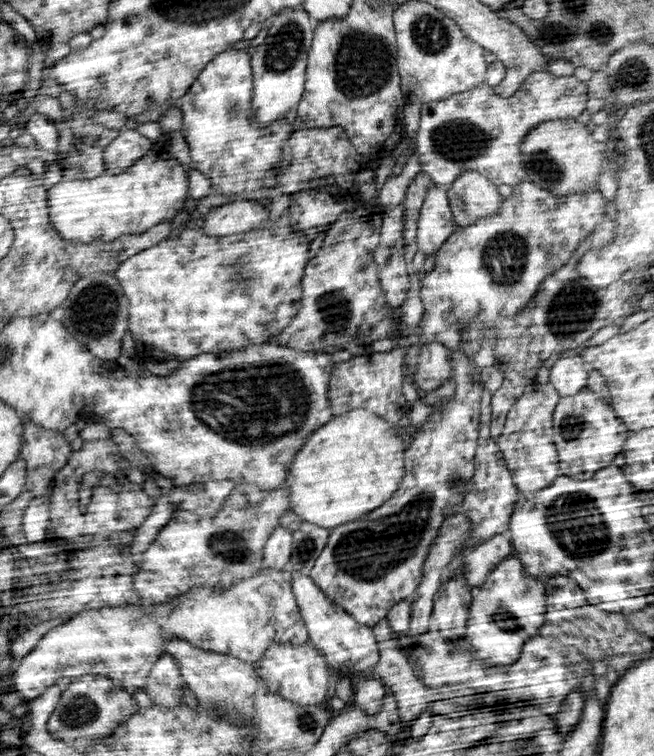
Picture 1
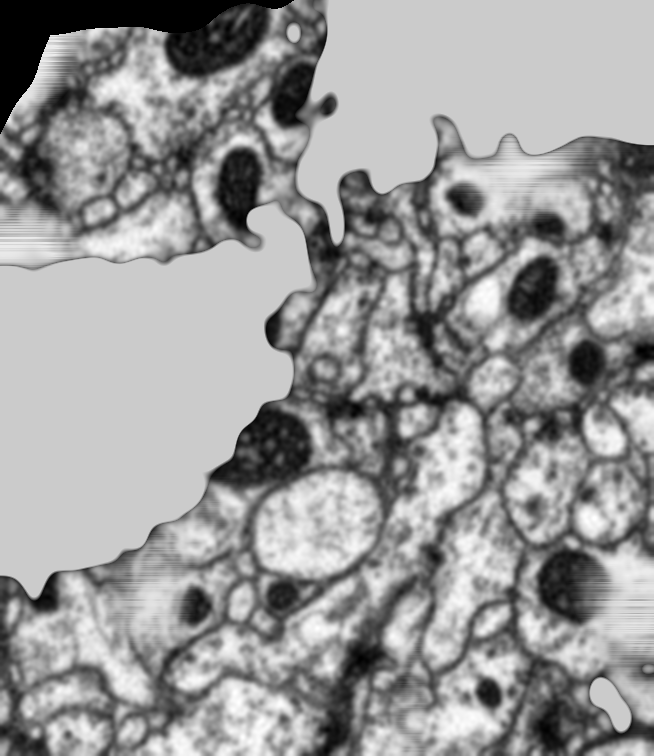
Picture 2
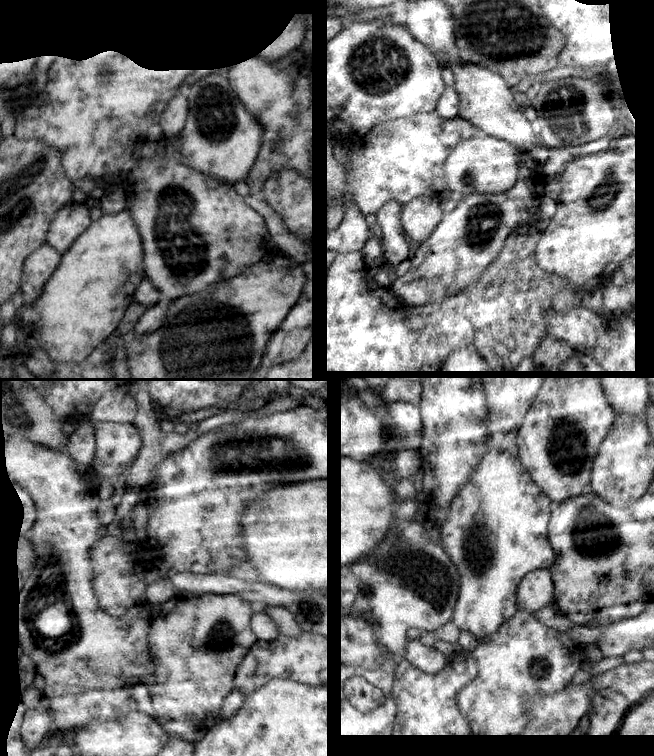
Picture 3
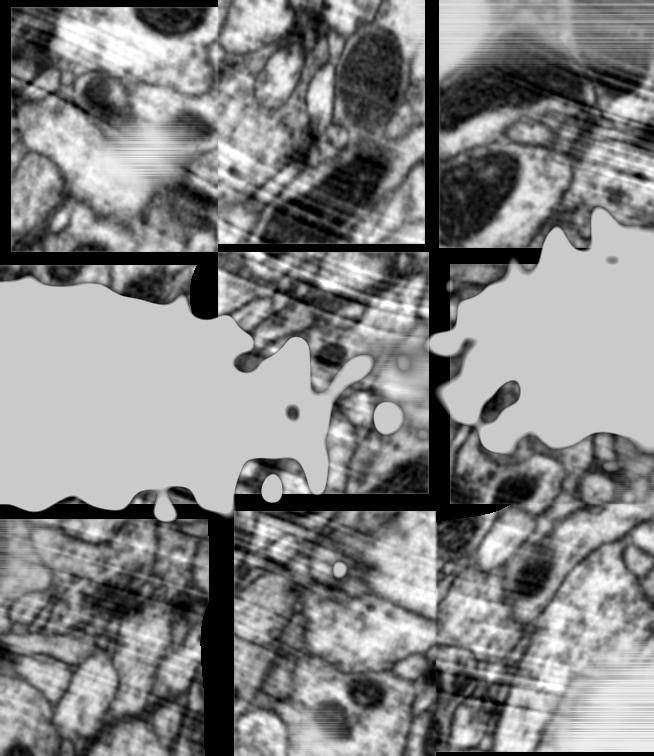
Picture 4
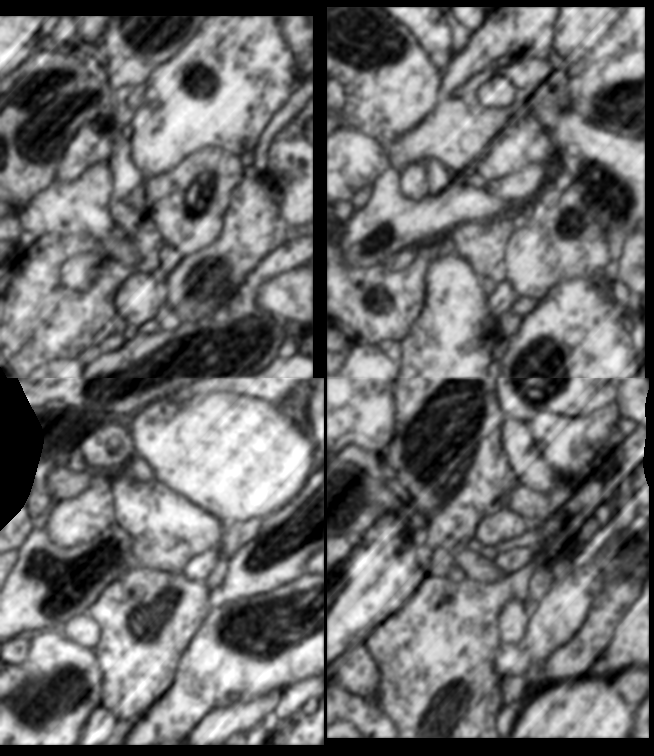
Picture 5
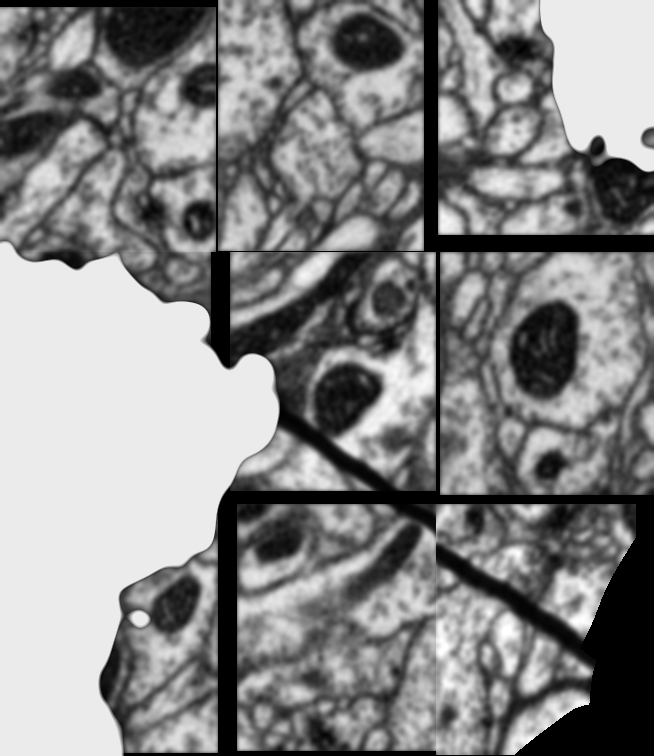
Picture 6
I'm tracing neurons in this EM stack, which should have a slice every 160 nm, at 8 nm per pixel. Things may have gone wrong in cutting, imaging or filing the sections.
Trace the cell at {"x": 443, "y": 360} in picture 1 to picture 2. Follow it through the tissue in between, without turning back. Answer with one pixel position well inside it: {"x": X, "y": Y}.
{"x": 408, "y": 421}

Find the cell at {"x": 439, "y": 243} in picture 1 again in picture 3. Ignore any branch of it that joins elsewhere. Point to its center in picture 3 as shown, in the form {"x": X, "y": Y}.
{"x": 395, "y": 251}

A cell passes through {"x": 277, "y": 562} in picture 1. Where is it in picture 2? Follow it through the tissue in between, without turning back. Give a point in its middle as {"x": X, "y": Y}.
{"x": 243, "y": 600}

